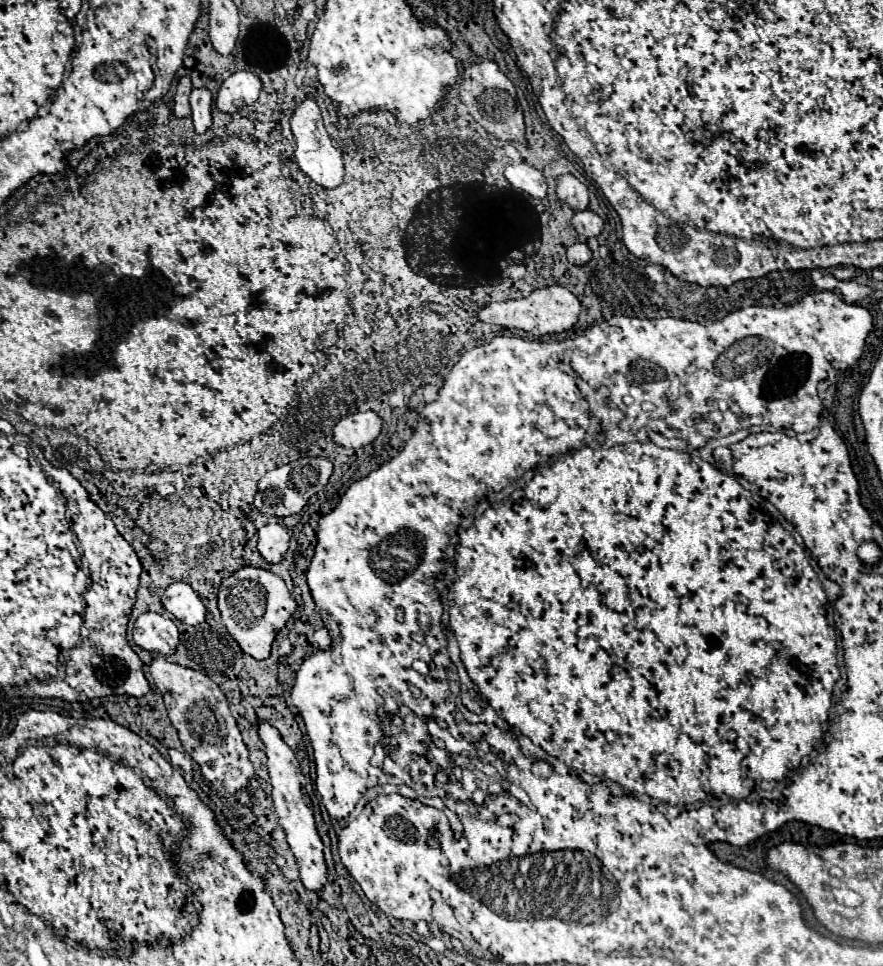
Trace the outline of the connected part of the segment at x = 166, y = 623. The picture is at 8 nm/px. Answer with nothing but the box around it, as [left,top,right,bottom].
[132,613,180,655]

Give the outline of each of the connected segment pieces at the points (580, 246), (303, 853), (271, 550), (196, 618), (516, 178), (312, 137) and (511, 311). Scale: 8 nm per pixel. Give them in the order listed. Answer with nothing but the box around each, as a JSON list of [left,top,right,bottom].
[[568,241,592,265],[258,723,326,891],[258,523,290,563],[162,583,206,625],[504,163,546,199],[290,97,344,189],[474,285,580,337]]

